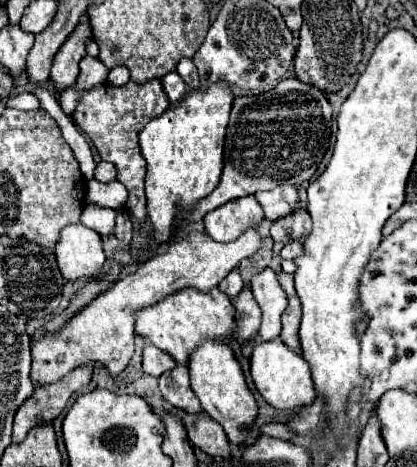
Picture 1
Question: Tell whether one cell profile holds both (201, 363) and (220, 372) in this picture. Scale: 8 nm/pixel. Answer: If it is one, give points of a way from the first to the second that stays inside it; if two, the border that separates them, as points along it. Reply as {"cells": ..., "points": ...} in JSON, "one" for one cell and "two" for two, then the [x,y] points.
{"cells":"one","points":[[211,371]]}

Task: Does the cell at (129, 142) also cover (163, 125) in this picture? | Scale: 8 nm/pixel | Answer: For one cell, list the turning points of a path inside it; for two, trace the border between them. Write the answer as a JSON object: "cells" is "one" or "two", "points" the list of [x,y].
{"cells":"two","points":[[148,219],[144,188],[146,161],[141,153],[139,133],[147,126],[149,121],[165,114],[165,111],[170,109],[172,104]]}

